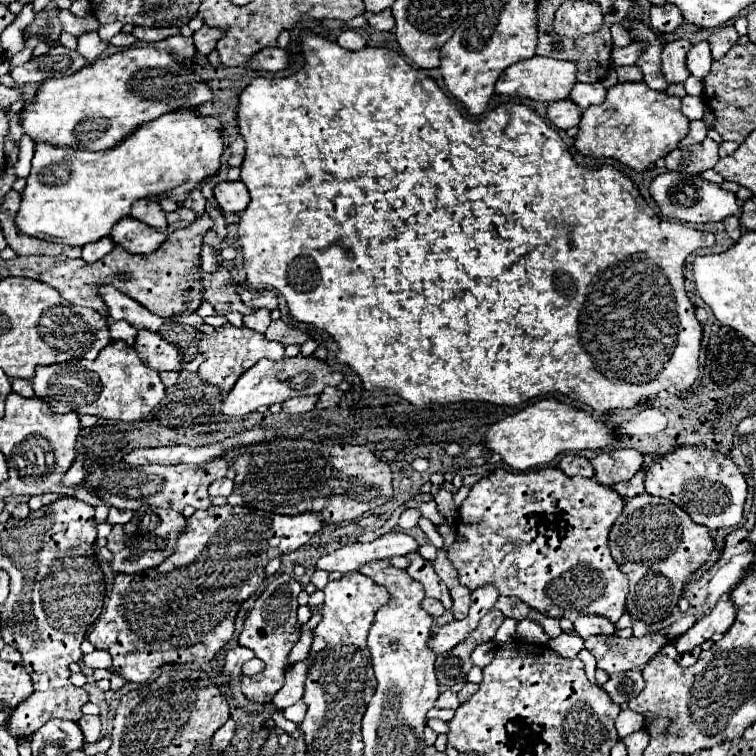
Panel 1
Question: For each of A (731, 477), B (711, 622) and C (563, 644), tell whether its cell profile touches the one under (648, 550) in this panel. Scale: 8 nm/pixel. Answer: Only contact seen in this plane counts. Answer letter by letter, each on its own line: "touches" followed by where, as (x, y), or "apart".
A: touches (682, 509)
B: apart
C: apart

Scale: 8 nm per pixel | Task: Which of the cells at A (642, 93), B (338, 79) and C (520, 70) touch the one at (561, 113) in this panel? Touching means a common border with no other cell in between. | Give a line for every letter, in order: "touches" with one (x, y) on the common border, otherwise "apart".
A: touches (580, 118)
B: touches (556, 128)
C: touches (559, 100)

